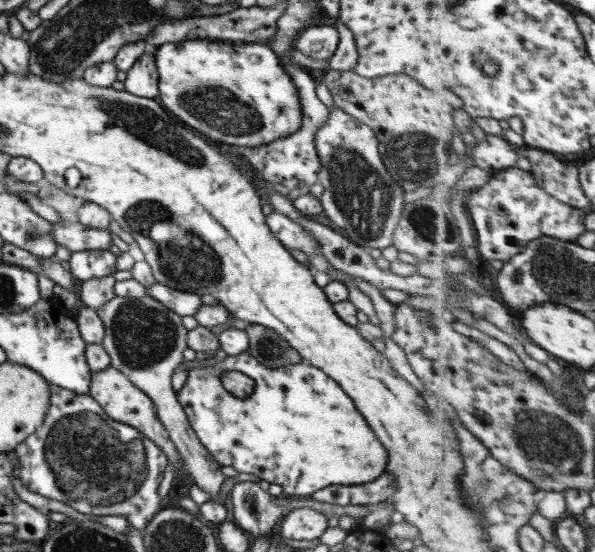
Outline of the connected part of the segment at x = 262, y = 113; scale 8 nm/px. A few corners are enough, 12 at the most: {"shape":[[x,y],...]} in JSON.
{"shape":[[266,44],[155,51],[157,100],[213,141],[260,146],[303,122]]}

